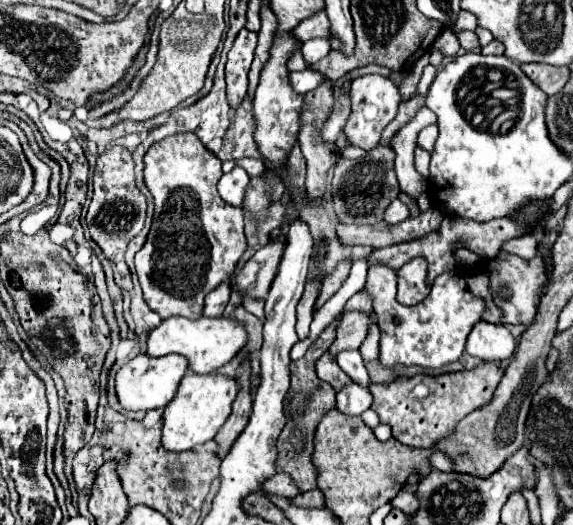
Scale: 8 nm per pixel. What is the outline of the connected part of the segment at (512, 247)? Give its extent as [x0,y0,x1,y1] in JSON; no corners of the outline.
[502,235,538,259]

